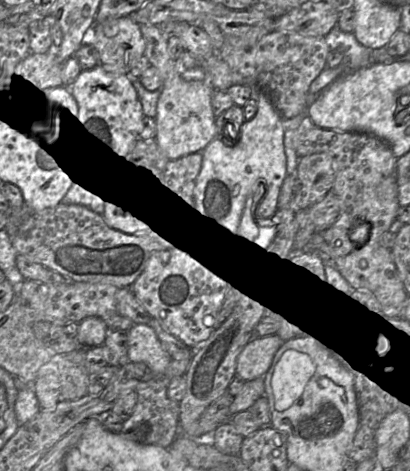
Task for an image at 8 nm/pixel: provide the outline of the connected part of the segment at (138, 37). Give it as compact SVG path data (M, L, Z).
M129 16L96 23L90 27L82 44L91 45L98 53L98 64L112 73L127 75L144 55L146 42L141 34L140 25Z

